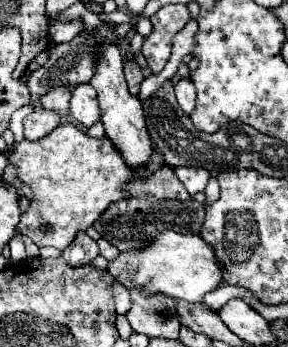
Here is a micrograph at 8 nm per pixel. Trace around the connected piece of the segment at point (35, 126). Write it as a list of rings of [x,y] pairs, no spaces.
[[[37,110],[25,118],[25,138],[39,140],[45,134],[49,134],[51,130],[55,130],[59,124],[61,124],[61,116],[57,116],[55,112]]]

